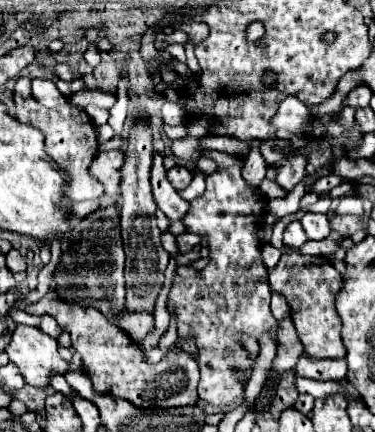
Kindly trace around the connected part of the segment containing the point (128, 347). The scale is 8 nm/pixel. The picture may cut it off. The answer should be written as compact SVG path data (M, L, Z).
M50 290L40 302L30 304L26 308L28 314L50 314L56 318L58 326L72 336L74 350L82 356L84 370L90 376L94 390L98 394L110 394L116 398L126 398L136 406L186 406L198 402L198 364L194 358L182 356L164 356L158 364L148 364L140 346L132 342L132 338L118 326L114 326L102 312L84 306L72 306L58 298L54 290Z

